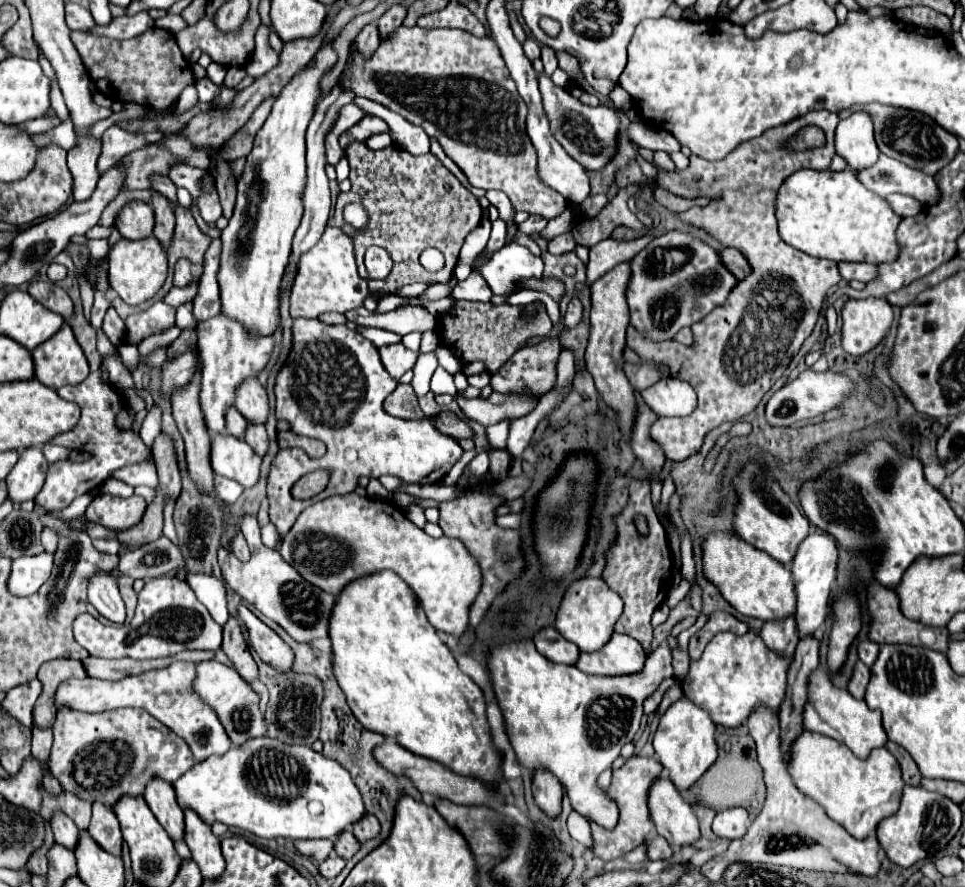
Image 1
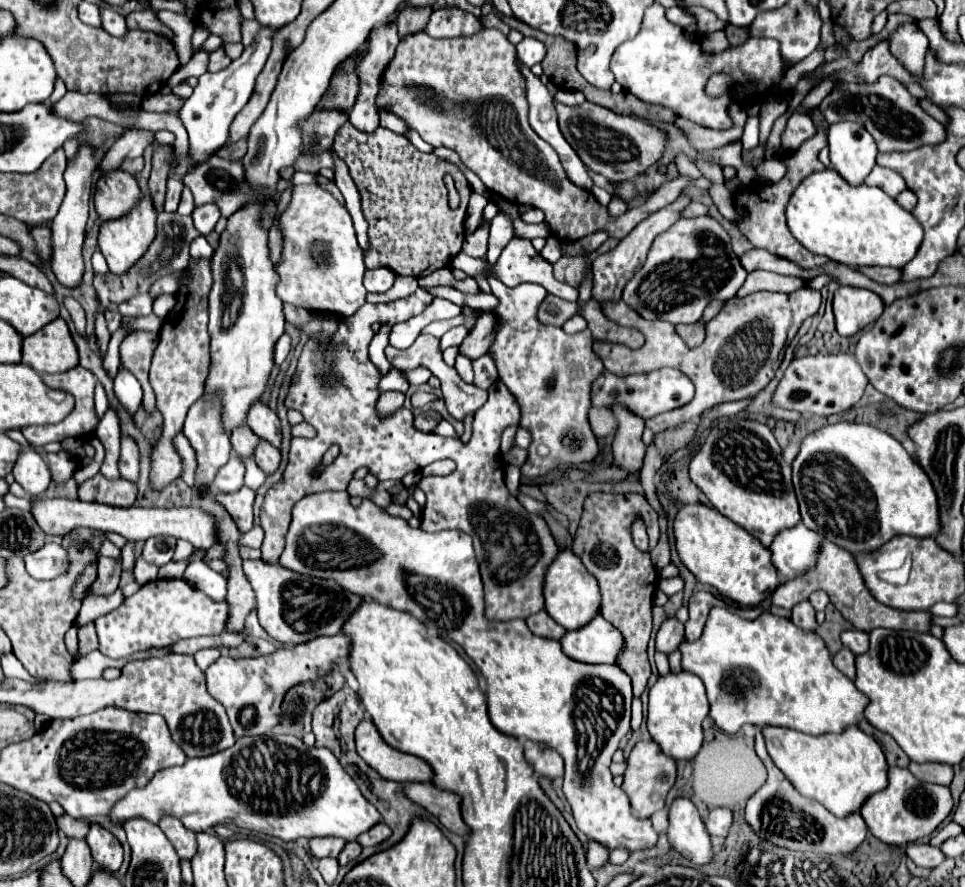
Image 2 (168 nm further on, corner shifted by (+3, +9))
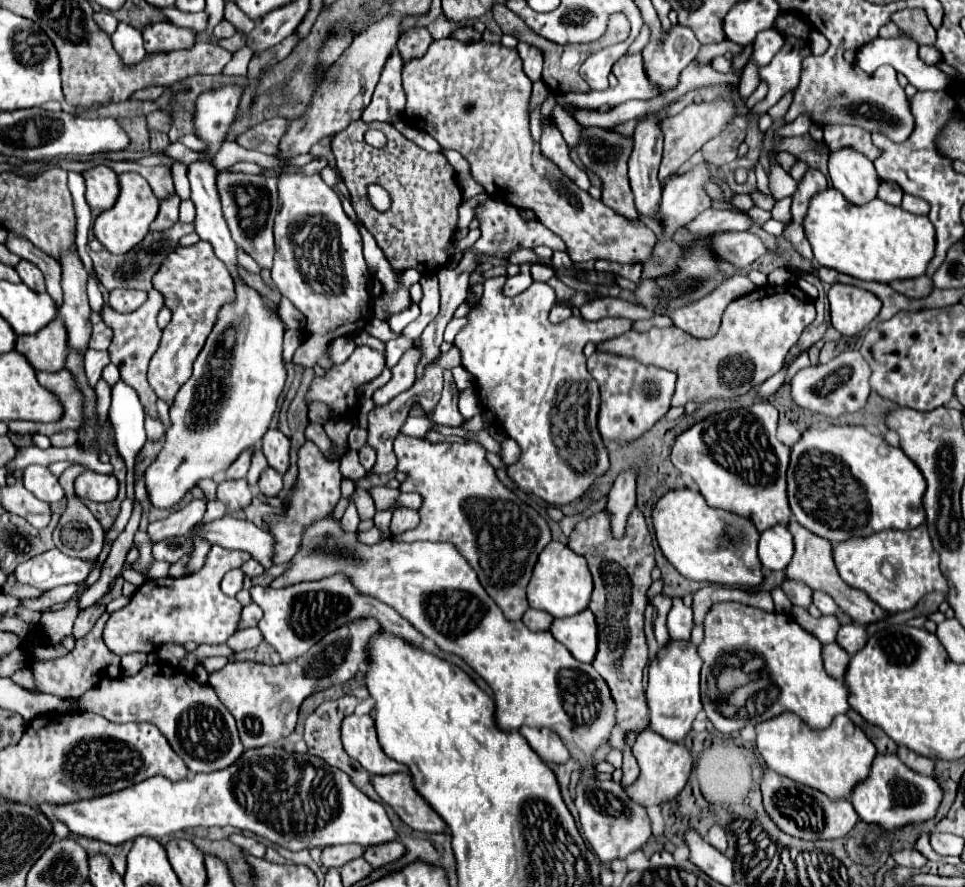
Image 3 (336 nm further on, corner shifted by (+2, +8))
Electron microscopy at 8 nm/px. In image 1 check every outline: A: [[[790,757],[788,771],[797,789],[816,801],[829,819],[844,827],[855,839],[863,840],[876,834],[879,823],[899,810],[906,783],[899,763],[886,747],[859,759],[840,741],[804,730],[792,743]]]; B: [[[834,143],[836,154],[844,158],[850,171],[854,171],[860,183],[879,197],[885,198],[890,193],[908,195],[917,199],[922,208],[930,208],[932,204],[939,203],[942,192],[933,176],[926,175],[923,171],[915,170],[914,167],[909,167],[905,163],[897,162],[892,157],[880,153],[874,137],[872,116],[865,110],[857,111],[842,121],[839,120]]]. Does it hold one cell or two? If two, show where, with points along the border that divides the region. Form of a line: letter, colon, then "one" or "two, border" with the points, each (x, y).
A: one
B: two, border (880, 153), (872, 165), (855, 172)

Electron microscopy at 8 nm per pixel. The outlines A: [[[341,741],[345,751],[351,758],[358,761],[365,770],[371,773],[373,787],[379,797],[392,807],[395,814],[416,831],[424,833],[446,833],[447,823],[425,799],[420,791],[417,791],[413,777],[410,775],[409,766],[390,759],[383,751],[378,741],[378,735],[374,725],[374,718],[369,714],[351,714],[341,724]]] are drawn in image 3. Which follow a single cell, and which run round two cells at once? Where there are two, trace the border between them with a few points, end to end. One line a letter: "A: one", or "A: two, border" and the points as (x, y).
A: two, border (409, 773), (396, 772), (372, 776)

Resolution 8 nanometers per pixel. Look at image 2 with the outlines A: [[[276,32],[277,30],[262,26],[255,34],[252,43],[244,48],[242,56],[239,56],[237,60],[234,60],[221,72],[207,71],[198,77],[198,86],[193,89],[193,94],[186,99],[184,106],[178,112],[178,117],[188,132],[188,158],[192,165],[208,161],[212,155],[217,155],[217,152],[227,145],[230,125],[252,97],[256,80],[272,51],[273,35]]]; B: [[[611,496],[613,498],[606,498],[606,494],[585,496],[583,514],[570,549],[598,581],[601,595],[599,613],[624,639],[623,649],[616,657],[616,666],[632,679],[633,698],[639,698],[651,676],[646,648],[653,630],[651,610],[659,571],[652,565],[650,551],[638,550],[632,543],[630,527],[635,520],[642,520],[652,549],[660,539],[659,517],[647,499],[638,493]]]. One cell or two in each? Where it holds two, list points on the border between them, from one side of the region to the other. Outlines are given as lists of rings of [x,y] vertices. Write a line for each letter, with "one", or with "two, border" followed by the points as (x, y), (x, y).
A: one
B: one

